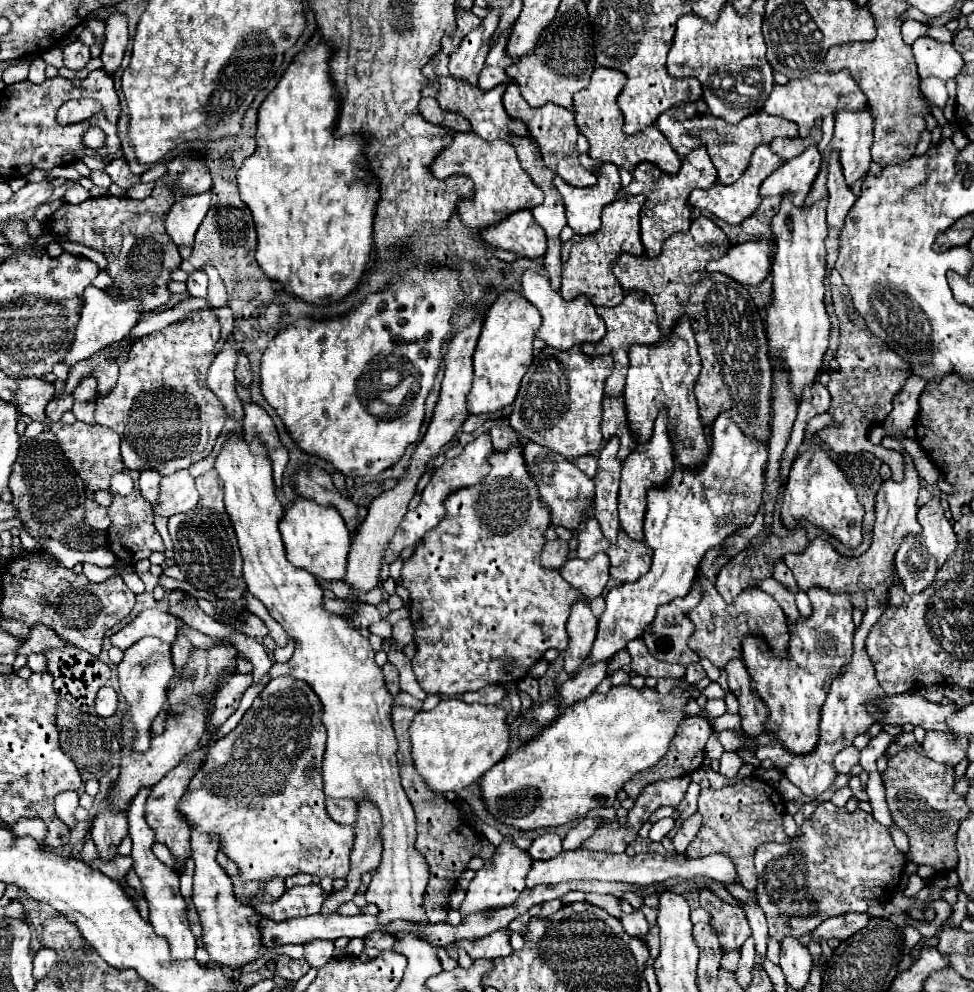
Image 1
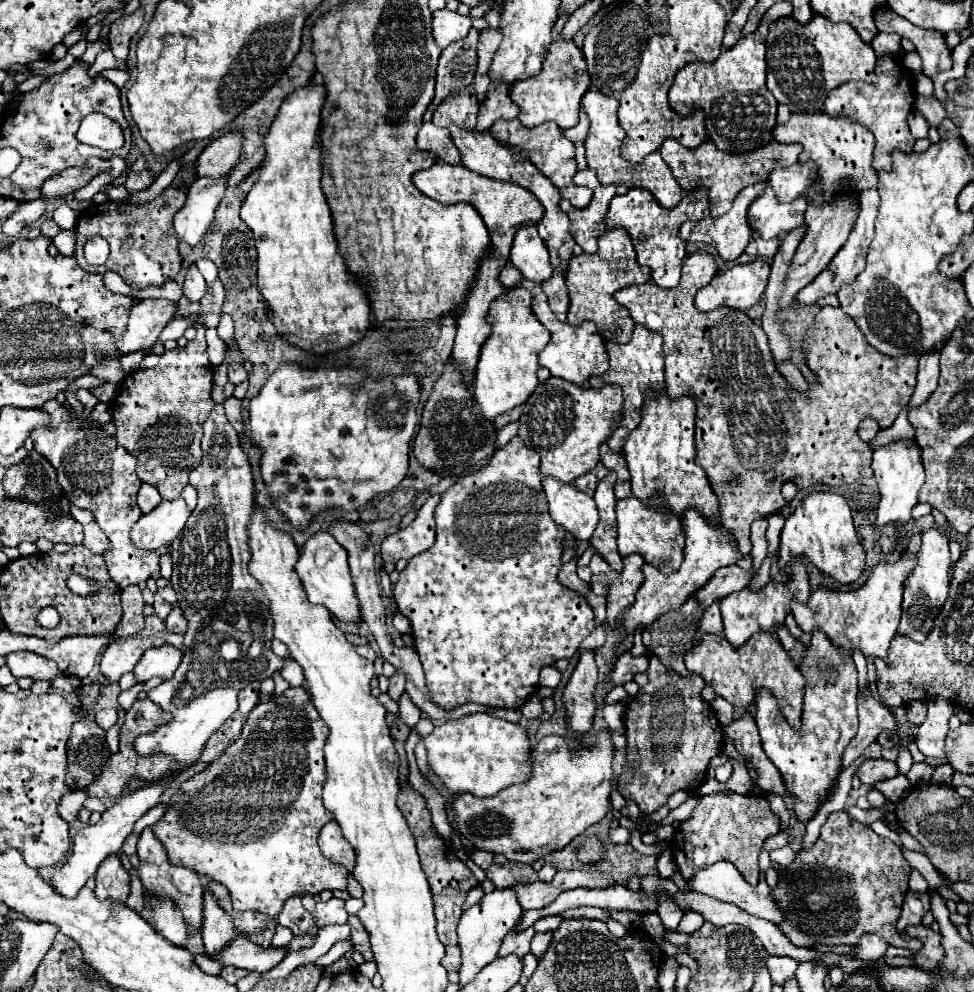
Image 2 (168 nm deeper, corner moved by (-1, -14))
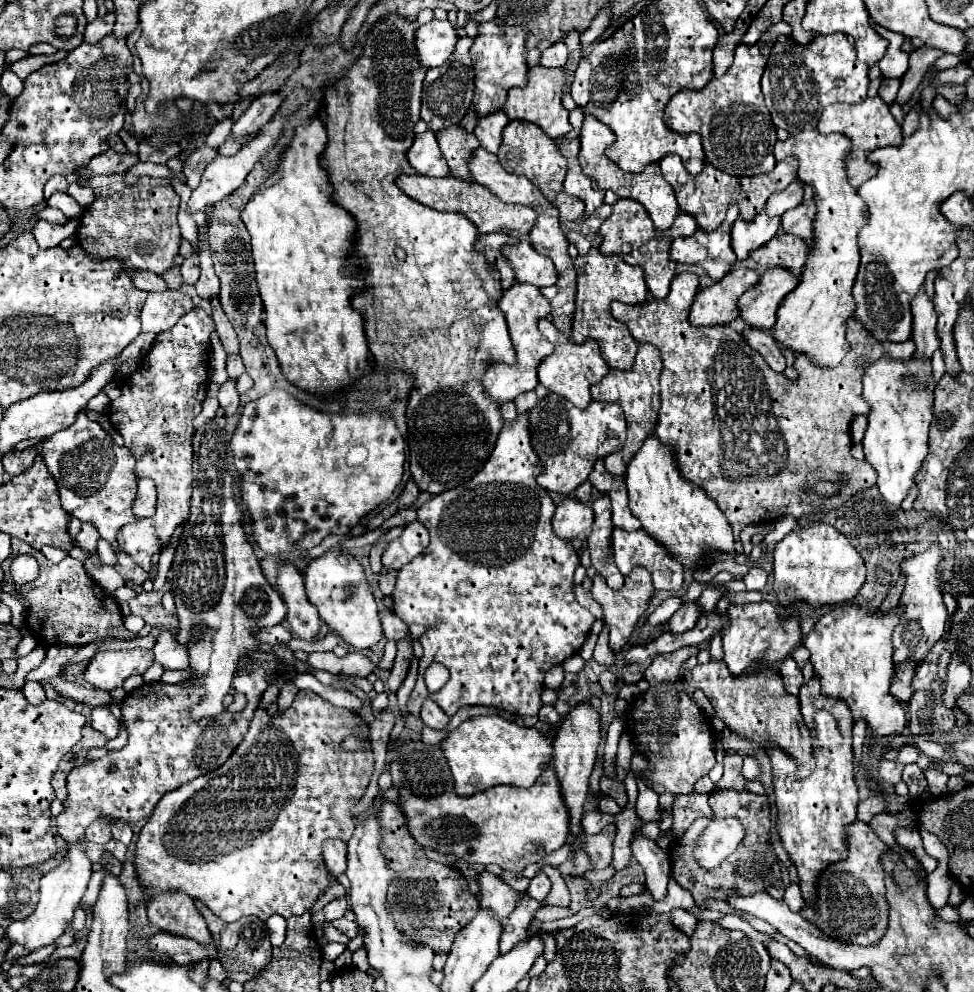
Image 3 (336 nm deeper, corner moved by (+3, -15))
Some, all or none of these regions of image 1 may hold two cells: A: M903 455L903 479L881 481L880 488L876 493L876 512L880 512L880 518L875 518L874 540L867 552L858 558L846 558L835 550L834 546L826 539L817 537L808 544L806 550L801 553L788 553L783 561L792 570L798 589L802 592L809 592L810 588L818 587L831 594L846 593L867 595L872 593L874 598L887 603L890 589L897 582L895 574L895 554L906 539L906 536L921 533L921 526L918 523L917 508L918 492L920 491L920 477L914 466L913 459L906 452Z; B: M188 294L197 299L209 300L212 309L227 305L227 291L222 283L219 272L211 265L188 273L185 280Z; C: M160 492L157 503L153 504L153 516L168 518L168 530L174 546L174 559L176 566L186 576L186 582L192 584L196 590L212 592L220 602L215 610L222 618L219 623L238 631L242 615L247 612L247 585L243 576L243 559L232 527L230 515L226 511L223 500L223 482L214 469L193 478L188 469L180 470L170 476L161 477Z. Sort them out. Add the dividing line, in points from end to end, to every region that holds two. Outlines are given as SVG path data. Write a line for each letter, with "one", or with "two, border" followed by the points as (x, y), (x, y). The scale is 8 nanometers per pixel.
A: one
B: two, border (203, 269), (208, 278), (207, 298)
C: two, border (195, 479), (194, 487), (198, 495), (196, 504), (187, 511), (175, 513), (169, 519)

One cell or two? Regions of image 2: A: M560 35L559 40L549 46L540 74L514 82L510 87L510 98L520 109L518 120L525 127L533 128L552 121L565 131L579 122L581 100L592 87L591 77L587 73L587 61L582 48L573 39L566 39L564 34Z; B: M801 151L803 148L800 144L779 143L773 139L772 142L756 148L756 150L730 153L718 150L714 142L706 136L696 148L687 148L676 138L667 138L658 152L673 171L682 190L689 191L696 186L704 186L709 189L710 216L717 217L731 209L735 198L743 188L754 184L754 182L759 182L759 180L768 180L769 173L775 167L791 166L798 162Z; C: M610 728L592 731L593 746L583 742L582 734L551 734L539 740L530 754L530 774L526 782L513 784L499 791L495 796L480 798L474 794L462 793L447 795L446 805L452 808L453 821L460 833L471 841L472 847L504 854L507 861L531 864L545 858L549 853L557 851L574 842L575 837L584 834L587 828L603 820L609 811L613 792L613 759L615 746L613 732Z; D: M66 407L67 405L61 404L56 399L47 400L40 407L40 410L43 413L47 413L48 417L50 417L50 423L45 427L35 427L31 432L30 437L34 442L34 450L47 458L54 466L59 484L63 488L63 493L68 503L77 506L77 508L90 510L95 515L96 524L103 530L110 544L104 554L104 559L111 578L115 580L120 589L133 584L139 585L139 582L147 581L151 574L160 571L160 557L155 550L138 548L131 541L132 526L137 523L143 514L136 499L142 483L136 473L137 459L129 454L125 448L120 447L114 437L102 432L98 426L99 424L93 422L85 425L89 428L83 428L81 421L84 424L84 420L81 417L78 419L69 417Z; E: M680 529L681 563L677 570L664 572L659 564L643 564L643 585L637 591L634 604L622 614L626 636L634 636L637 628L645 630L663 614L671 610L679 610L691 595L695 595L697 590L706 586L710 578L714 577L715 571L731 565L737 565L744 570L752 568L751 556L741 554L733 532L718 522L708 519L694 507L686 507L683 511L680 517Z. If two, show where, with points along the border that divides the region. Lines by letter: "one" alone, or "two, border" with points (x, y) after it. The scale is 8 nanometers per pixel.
A: one
B: one
C: one
D: one
E: one

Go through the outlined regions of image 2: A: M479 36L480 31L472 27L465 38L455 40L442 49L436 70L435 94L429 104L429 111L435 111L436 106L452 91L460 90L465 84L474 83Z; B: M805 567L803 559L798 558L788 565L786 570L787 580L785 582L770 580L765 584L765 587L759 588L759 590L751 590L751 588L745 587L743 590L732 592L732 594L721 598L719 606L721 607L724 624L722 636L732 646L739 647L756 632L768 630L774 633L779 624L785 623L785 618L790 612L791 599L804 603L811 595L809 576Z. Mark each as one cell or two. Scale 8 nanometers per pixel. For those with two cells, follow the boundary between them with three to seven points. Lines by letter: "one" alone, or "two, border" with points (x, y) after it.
A: one
B: one

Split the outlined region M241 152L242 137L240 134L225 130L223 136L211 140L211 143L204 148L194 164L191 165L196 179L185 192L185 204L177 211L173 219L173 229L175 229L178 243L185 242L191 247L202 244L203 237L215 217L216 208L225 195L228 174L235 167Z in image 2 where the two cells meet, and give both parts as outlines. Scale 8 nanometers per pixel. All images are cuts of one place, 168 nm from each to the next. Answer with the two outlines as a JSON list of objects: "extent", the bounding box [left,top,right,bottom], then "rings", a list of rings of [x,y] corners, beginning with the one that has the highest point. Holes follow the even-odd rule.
[{"extent":[191,130,242,181],"rings":[[[225,130],[224,135],[204,148],[191,165],[196,178],[210,178],[220,181],[228,177],[242,152],[242,137],[233,131]]]},{"extent":[173,177,227,247],"rings":[[[227,177],[220,181],[196,178],[186,191],[184,206],[173,219],[177,241],[191,247],[202,244],[205,233],[215,217],[216,208],[225,195]]]}]

